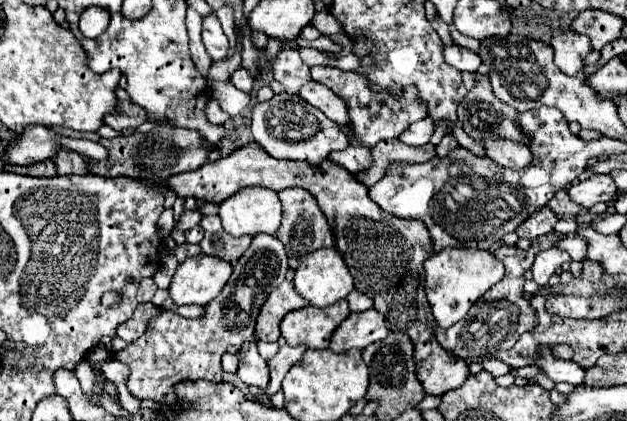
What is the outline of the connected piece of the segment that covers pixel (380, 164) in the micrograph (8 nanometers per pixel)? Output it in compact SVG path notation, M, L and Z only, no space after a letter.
M399 138L381 140L377 146L371 148L371 152L373 152L375 164L367 172L361 172L359 176L355 176L365 186L373 186L375 182L379 182L379 176L385 176L387 168L393 162L399 162L399 164L425 162L435 156L435 148L431 144L425 144L423 148L407 148L407 144L403 144Z

